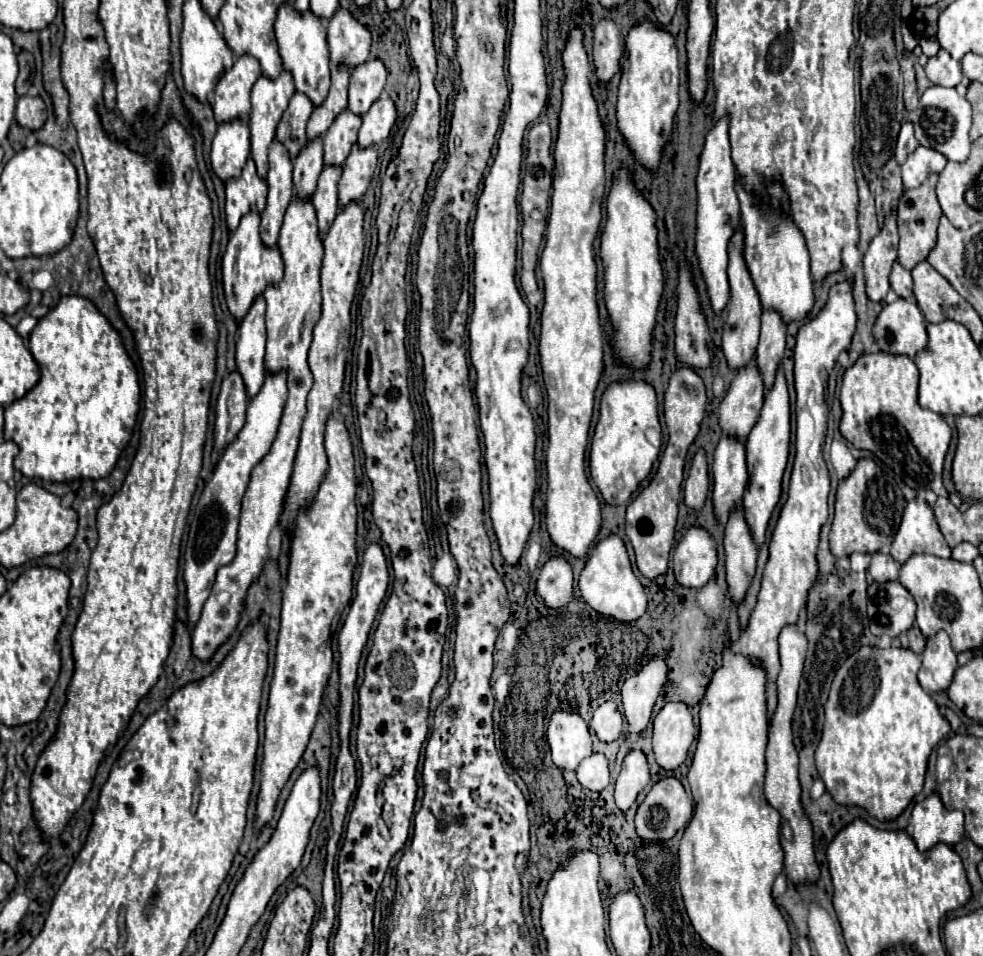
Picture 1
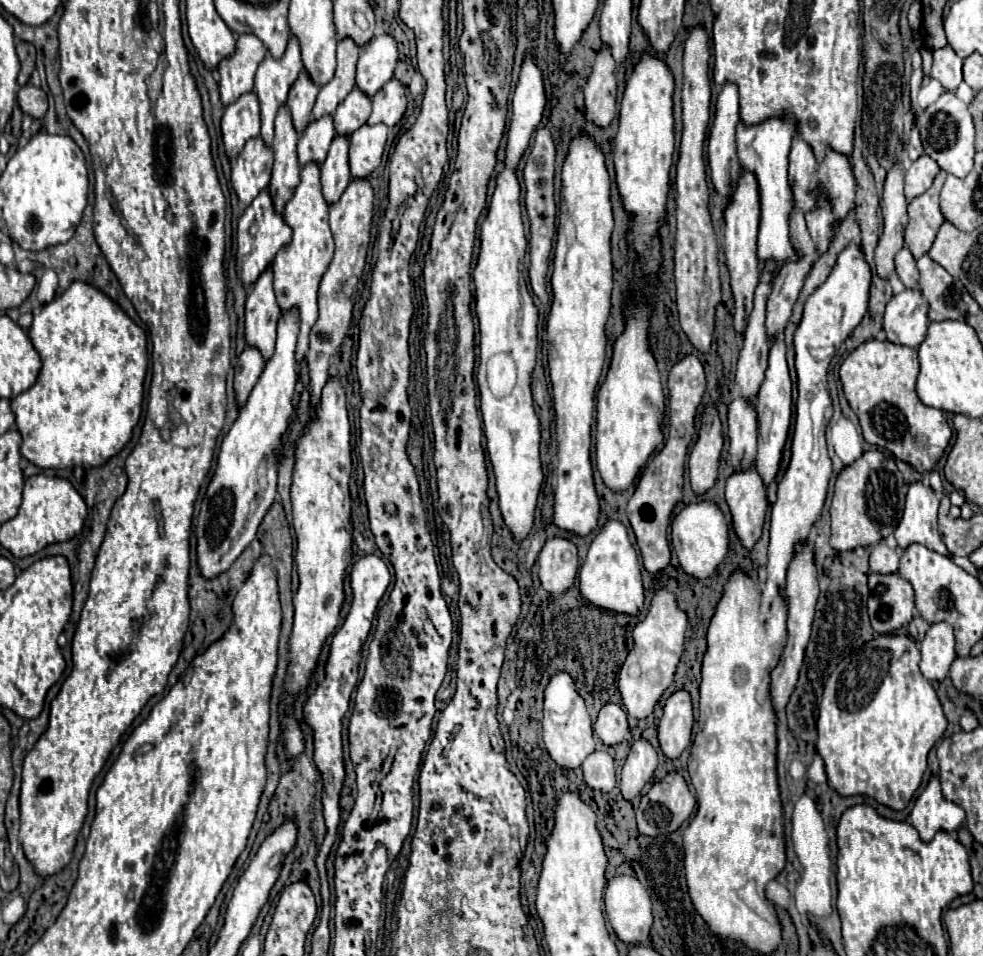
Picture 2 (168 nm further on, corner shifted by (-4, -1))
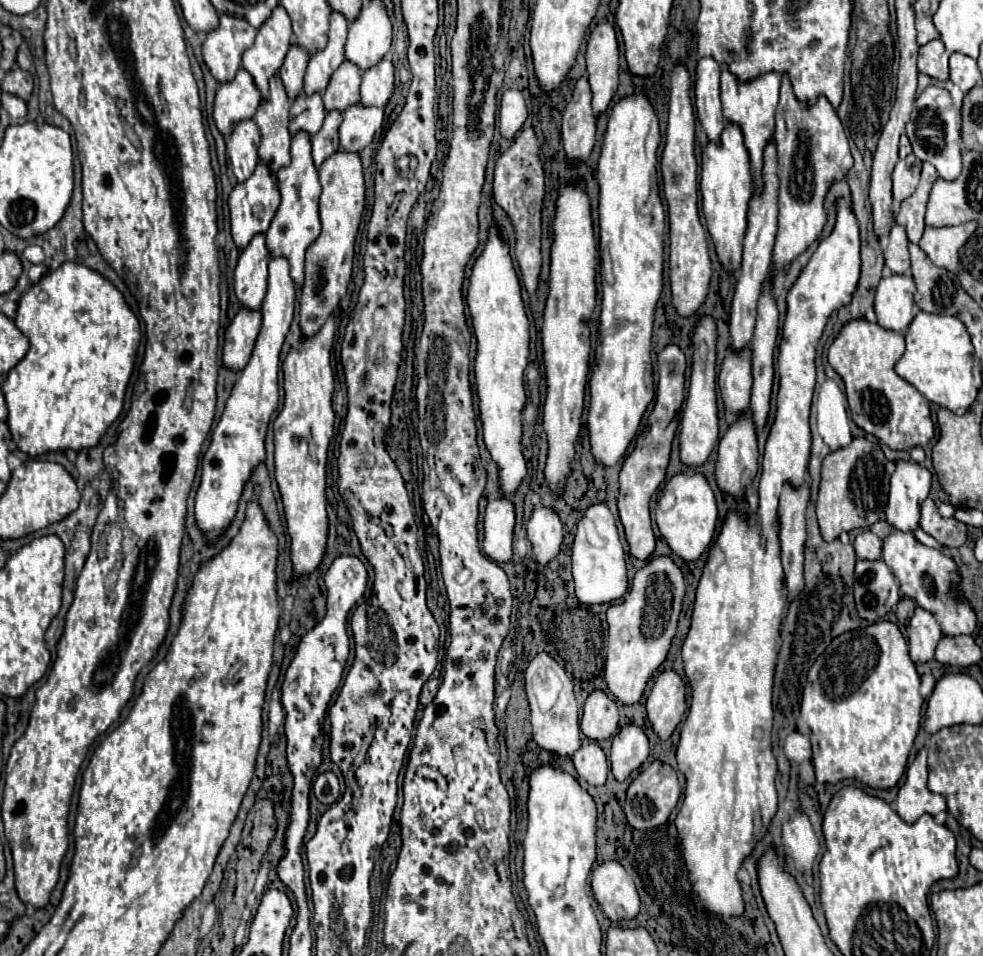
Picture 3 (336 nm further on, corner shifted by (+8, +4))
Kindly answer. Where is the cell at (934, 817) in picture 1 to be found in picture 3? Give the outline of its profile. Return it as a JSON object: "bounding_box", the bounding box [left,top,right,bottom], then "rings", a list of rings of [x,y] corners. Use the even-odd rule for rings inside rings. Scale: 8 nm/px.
{"bounding_box":[895,749,947,823],"rings":[[[921,749],[909,765],[907,779],[895,799],[895,809],[905,823],[915,823],[925,813],[937,815],[947,811],[945,799],[927,789],[927,749]]]}

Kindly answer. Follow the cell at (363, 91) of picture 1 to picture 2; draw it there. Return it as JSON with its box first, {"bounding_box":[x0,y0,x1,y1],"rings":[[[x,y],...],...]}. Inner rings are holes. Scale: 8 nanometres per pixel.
{"bounding_box":[357,34,397,96],"rings":[[[389,34],[373,36],[359,52],[357,62],[357,86],[373,96],[387,80],[393,78],[393,70],[397,66],[397,42]]]}

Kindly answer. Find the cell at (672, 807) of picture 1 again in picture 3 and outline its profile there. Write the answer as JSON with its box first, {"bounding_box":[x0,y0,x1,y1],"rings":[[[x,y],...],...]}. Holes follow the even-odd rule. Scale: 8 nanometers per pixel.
{"bounding_box":[625,761,681,829],"rings":[[[653,761],[637,779],[633,779],[633,783],[627,789],[625,815],[629,825],[635,829],[655,829],[667,823],[671,811],[677,807],[679,797],[681,797],[681,787],[677,783],[675,771],[661,761]]]}

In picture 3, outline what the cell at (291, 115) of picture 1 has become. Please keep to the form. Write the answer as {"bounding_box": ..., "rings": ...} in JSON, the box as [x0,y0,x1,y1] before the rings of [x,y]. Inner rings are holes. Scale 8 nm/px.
{"bounding_box":[279,45,309,101],"rings":[[[291,45],[289,53],[285,57],[285,63],[283,63],[281,71],[279,71],[279,77],[283,81],[287,97],[291,101],[297,99],[297,95],[303,91],[303,77],[305,77],[307,63],[309,63],[309,55],[301,47]]]}

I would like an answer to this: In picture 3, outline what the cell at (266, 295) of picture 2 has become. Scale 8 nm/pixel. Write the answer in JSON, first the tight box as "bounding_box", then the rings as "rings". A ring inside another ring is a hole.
{"bounding_box":[235,235,269,311],"rings":[[[255,235],[253,241],[239,253],[235,269],[235,295],[241,307],[259,311],[265,299],[269,253],[265,247],[265,235]]]}

